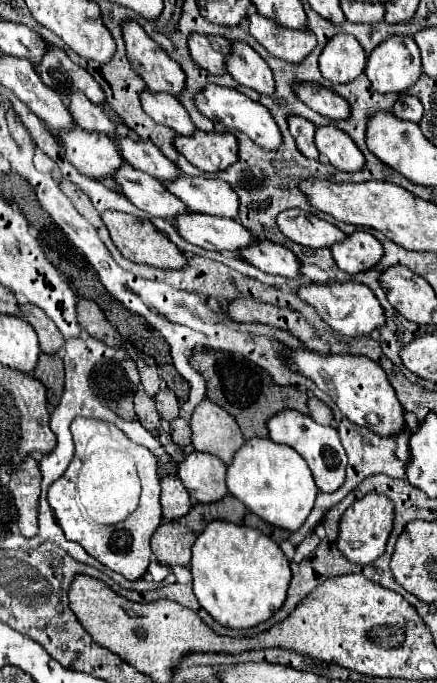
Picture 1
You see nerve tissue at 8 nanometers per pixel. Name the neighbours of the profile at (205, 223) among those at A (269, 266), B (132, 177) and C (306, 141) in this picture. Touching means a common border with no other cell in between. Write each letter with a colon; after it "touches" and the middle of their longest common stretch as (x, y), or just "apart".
A: touches (248, 246)
B: touches (179, 214)
C: apart

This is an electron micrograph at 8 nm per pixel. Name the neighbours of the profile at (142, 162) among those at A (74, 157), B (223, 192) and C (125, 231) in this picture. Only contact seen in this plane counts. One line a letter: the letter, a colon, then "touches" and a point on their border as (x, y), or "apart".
A: touches (119, 150)
B: touches (174, 179)
C: apart

